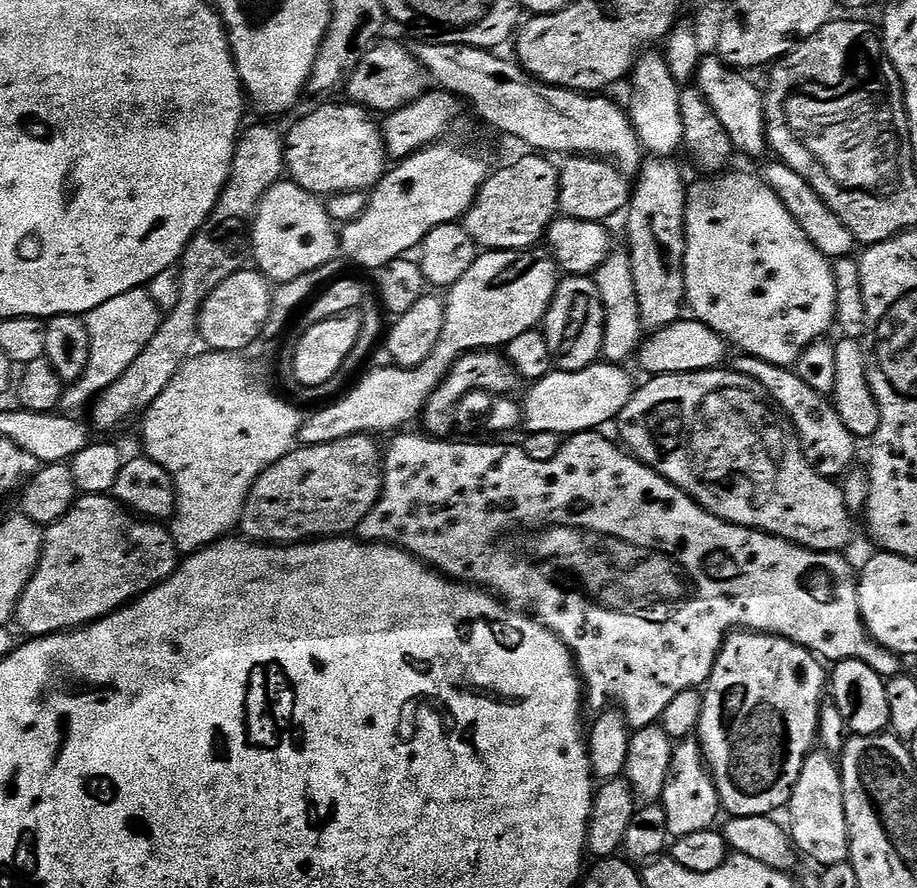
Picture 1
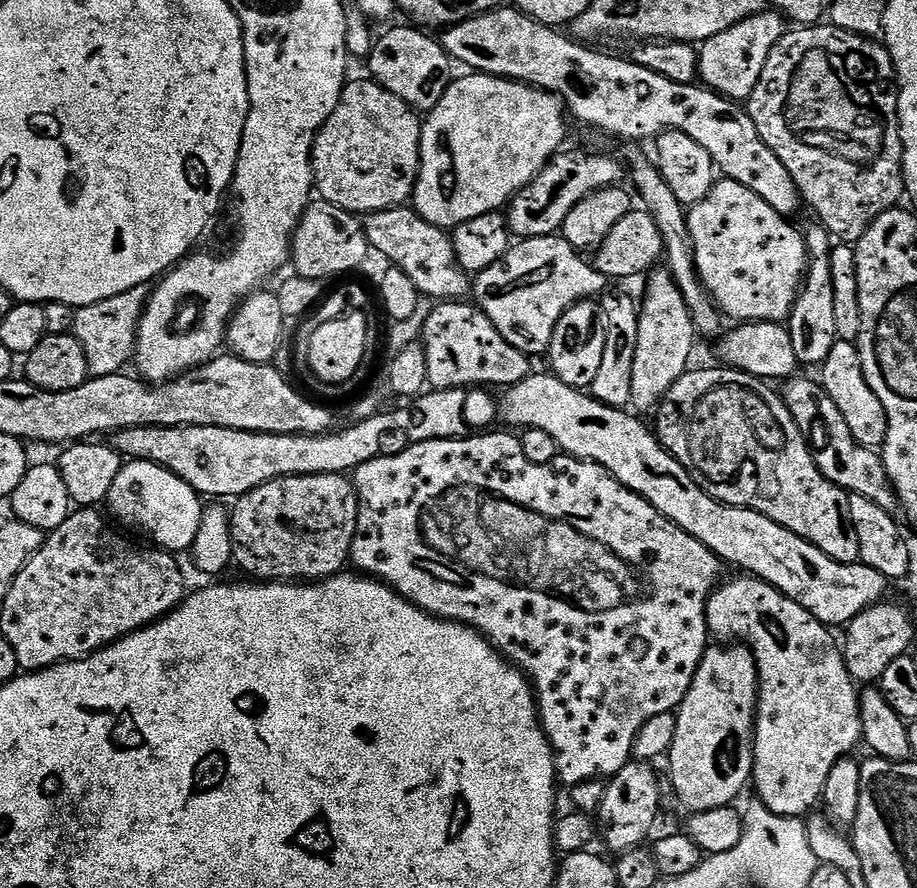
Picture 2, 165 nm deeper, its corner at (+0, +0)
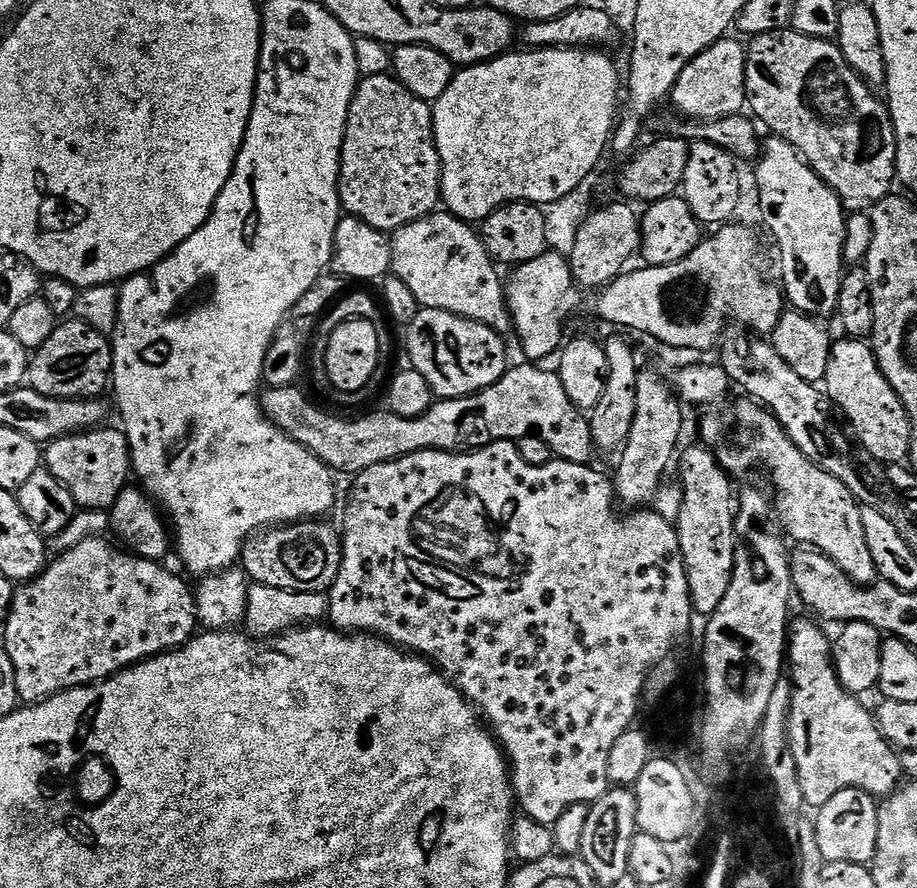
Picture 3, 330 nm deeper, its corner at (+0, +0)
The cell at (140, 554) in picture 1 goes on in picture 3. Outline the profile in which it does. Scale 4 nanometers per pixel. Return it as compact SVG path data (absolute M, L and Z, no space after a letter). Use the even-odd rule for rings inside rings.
M93 538L78 542L72 549L61 551L51 563L45 567L44 571L34 580L27 581L23 586L15 589L12 597L12 606L8 610L4 628L4 640L2 646L10 654L14 662L16 671L16 689L20 695L20 700L25 705L38 704L42 700L48 700L51 696L56 696L67 688L83 688L86 684L95 684L99 681L115 676L116 673L131 668L132 665L140 663L141 660L150 660L154 656L159 656L161 652L170 652L177 648L184 647L189 640L193 639L198 632L198 621L196 618L196 593L180 576L175 576L168 568L163 568L163 563L155 560L147 560L141 556L133 556L127 550L119 547L111 548L104 538Z

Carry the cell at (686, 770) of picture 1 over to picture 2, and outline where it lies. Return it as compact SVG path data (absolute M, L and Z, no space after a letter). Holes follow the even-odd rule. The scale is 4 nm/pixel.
M747 646L739 647L709 647L700 659L686 698L675 711L674 742L672 749L668 751L666 763L677 798L692 814L735 805L740 791L749 787L752 779L752 738L756 730L756 694L760 691L760 682L752 649Z

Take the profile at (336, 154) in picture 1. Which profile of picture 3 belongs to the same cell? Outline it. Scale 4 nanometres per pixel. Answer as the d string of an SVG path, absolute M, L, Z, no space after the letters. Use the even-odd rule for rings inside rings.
M395 75L366 76L357 83L340 159L340 203L347 215L391 234L441 207L440 155L432 129L432 110L429 101L415 96Z

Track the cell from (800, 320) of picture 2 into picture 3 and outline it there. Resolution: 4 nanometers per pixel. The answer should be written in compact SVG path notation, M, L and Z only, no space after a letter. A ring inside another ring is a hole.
M772 138L772 141L764 148L764 157L760 160L760 165L756 168L756 184L760 187L760 216L764 219L766 227L772 231L772 236L776 239L776 244L780 247L780 272L784 275L784 282L782 281L783 295L786 297L787 303L791 305L797 312L804 312L808 316L815 316L817 318L825 318L824 316L833 315L838 306L838 298L840 297L840 281L846 275L846 261L844 259L844 230L846 227L846 209L844 201L837 196L835 190L828 185L826 181L817 174L811 166L808 165L807 160L796 151L793 144L789 144L786 140L779 138Z

